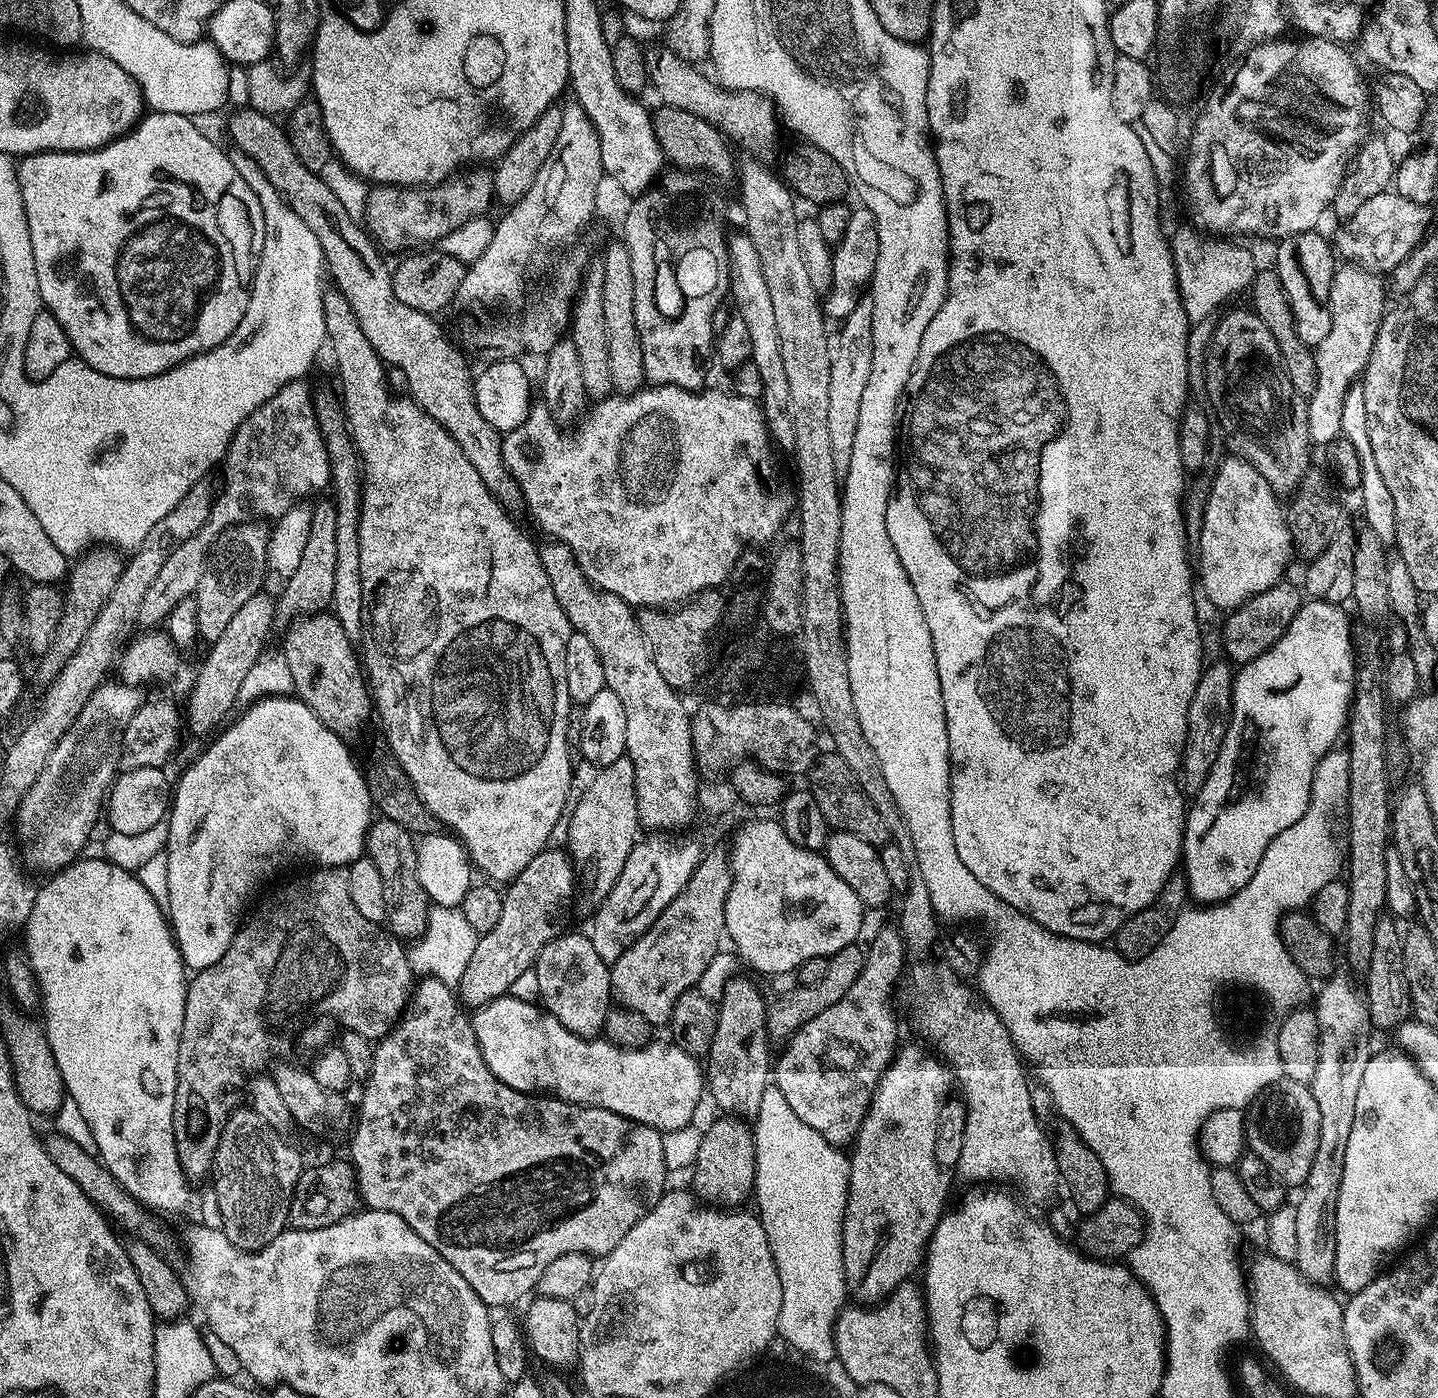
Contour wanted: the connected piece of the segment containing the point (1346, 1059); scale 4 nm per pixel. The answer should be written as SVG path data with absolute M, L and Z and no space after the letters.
M1333 974L1319 986L1314 1011L1318 1018L1318 1071L1311 1082L1314 1102L1318 1102L1318 1151L1310 1165L1310 1174L1299 1189L1300 1201L1294 1204L1298 1218L1297 1270L1313 1284L1327 1285L1334 1276L1336 1257L1336 1203L1342 1186L1342 1170L1346 1170L1346 1138L1354 1127L1354 1101L1358 1085L1366 1071L1368 1057L1373 1055L1371 1036L1374 1035L1368 1001L1348 976Z

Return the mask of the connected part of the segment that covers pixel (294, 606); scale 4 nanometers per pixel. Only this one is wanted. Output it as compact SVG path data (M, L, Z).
M328 498L312 508L310 534L306 538L306 548L302 550L298 570L294 570L292 577L283 585L284 593L278 596L278 612L281 617L299 618L305 614L323 612L331 605L334 594L335 562L337 561L335 510L335 503Z

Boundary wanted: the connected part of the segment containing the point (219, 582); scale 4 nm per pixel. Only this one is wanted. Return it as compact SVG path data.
M260 522L231 524L213 542L202 570L202 582L198 582L194 593L201 641L222 638L222 630L226 630L230 618L234 618L234 614L238 614L238 610L242 610L242 606L261 591L260 582L268 567L269 529L263 526Z

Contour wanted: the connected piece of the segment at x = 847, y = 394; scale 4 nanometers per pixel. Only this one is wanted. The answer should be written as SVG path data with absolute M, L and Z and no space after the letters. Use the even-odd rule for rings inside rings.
M861 295L860 301L839 325L840 337L835 337L830 362L830 403L827 416L830 443L834 446L834 466L842 474L850 466L850 450L854 446L854 430L858 428L858 409L862 402L862 390L870 378L870 358L874 354L874 302L871 295Z

